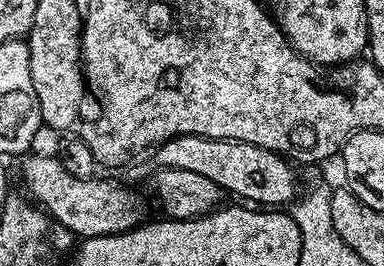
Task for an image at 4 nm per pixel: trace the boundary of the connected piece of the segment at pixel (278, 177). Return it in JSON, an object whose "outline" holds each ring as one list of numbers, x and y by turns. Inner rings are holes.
{"outline":[[177,135,156,148,158,164,171,169,188,169,215,181,222,192,238,195,238,200,253,205,286,205,298,198,297,175,294,164,276,151,268,151,259,145,240,143,234,139,208,139,198,135]]}

